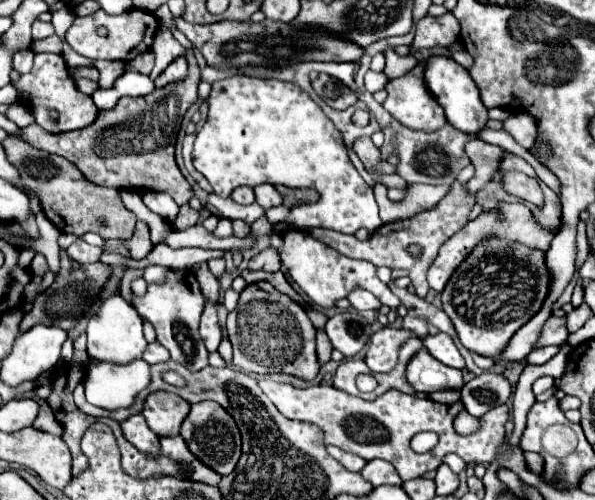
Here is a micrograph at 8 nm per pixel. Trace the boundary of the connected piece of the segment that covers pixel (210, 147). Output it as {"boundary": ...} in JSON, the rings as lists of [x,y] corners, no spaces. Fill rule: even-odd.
{"boundary":[[[234,75],[212,83],[208,103],[208,119],[202,131],[196,135],[194,143],[194,167],[210,181],[216,195],[230,197],[230,193],[240,185],[256,187],[263,183],[316,189],[320,193],[320,199],[316,203],[292,208],[286,219],[290,225],[302,225],[302,229],[326,227],[340,233],[356,233],[358,229],[374,231],[382,225],[372,187],[364,183],[364,179],[352,165],[342,133],[336,131],[334,123],[324,115],[324,111],[310,99],[304,89],[278,79]]]}

